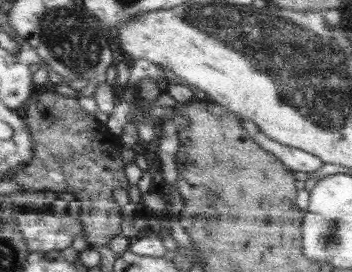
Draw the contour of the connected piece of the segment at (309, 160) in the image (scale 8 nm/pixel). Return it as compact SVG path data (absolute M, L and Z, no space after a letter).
M263 132L254 134L253 141L273 154L278 160L282 161L292 172L314 172L318 170L325 162L322 162L318 156L314 156L305 150L280 144L271 138L268 138Z

